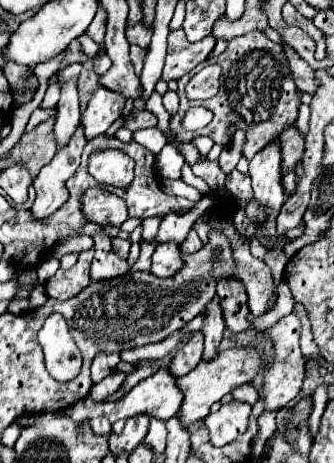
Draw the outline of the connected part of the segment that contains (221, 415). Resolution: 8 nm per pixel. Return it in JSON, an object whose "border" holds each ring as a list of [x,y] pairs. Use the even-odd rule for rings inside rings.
{"border":[[[241,401],[225,403],[217,413],[207,415],[205,425],[209,429],[211,443],[215,447],[223,447],[231,443],[235,437],[239,437],[241,433],[245,433],[249,415],[251,415],[251,405]]]}

